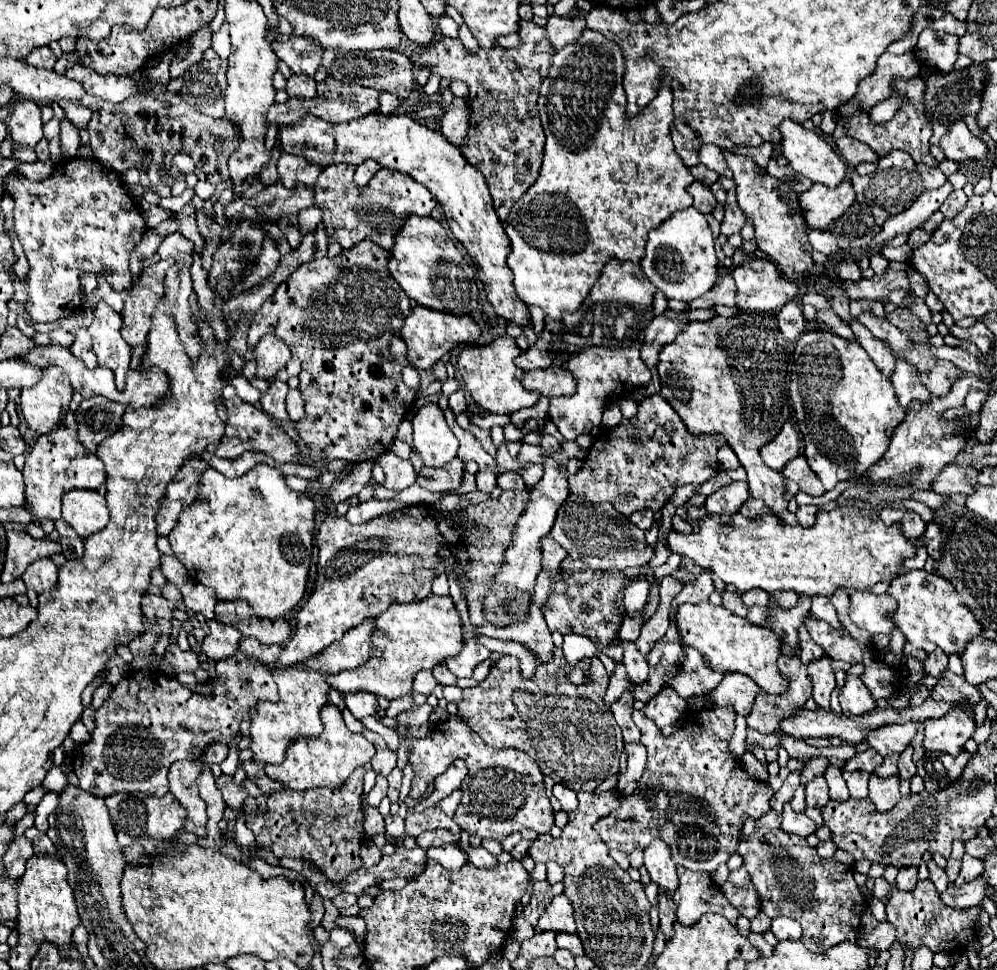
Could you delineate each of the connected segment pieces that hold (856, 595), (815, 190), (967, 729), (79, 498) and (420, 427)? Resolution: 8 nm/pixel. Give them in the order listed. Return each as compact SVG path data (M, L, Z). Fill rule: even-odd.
M849 592L851 608L849 618L861 630L869 634L889 634L893 630L893 622L887 618L887 612L895 608L893 598L889 594L875 596L871 592Z
M843 180L837 188L813 184L807 192L799 196L799 202L807 224L821 230L829 222L837 220L855 202L855 190L853 184L847 180Z
M961 700L955 708L951 708L943 718L929 718L925 724L925 750L931 752L947 752L959 754L963 744L973 736L973 704L969 700Z
M69 490L63 494L63 518L73 526L73 530L87 538L97 530L103 530L109 522L109 510L105 498L97 490Z
M437 402L423 404L413 420L413 446L419 450L425 466L445 466L457 456L457 436L445 422Z

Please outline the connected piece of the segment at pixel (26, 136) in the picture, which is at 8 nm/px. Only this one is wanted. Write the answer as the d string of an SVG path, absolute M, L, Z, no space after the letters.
M17 100L7 122L9 134L17 144L35 146L43 138L43 120L39 106L33 100Z

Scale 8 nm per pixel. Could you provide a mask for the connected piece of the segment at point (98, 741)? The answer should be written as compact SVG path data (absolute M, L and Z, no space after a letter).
M241 652L241 656L217 660L215 668L217 678L205 682L211 688L211 696L189 690L179 682L169 682L165 676L133 672L121 680L97 710L91 742L75 748L73 770L79 778L79 788L99 798L133 790L163 796L169 790L167 772L173 762L199 760L209 744L233 742L243 718L251 718L259 702L279 700L277 684L261 668L259 660Z

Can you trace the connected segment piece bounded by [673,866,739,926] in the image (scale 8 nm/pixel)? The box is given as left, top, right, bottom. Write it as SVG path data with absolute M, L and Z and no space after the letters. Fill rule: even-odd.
M679 866L677 874L679 888L673 892L673 900L677 904L677 920L681 924L691 926L707 912L721 914L731 924L737 922L739 912L725 900L725 894L707 872L691 872Z

